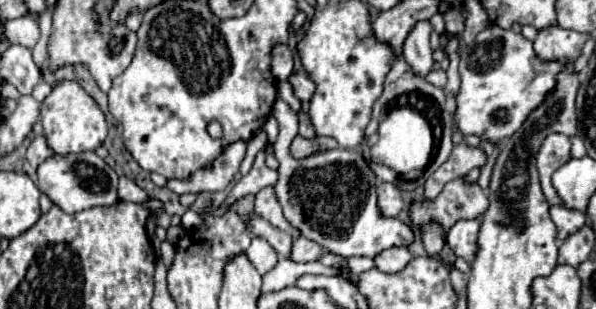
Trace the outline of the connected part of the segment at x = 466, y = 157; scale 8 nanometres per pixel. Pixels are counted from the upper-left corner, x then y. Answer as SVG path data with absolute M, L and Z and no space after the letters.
M467 143L455 145L449 161L445 161L445 165L441 165L437 173L433 173L433 177L427 179L423 199L425 201L437 199L449 181L467 175L475 167L481 169L485 163L487 163L487 153L481 147L469 147Z

